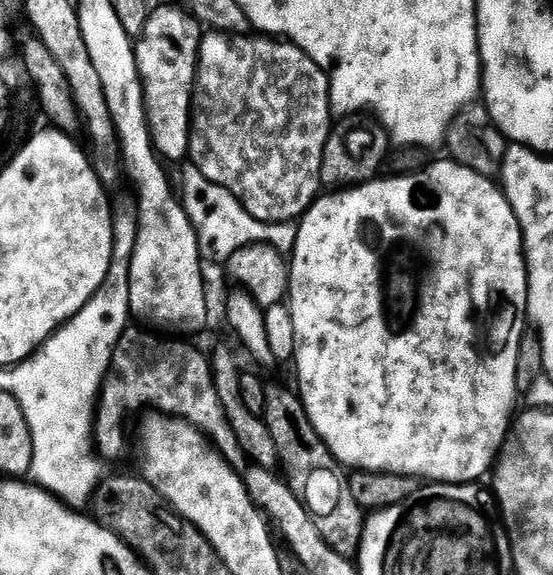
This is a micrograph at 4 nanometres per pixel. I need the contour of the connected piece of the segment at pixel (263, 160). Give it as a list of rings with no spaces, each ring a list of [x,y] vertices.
[[[209,33],[202,38],[191,147],[194,152],[206,151],[231,178],[237,179],[236,190],[247,200],[251,214],[270,223],[293,223],[308,211],[323,187],[323,153],[331,130],[329,76],[326,68],[300,45],[277,37],[252,39],[251,36]]]

